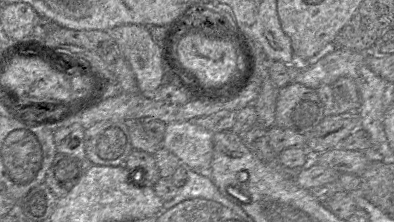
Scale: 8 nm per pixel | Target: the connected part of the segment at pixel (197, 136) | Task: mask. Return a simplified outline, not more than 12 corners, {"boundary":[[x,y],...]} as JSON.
{"boundary":[[194,121],[166,124],[161,147],[208,173],[213,135]]}

